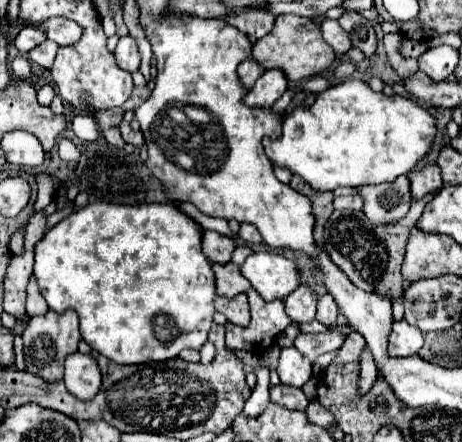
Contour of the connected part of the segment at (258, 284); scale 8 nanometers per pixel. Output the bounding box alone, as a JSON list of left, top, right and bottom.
[240,253,298,301]

